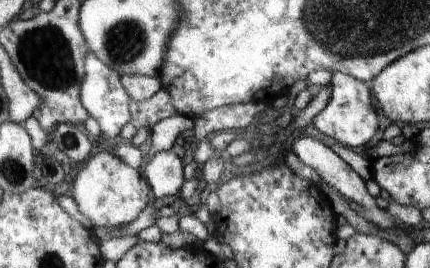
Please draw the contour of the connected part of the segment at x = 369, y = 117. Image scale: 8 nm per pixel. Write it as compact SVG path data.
M336 71L330 79L330 100L326 107L313 118L314 126L324 134L334 138L344 147L360 148L366 146L380 128L376 117L376 102L374 100L371 83L361 81L352 75Z

